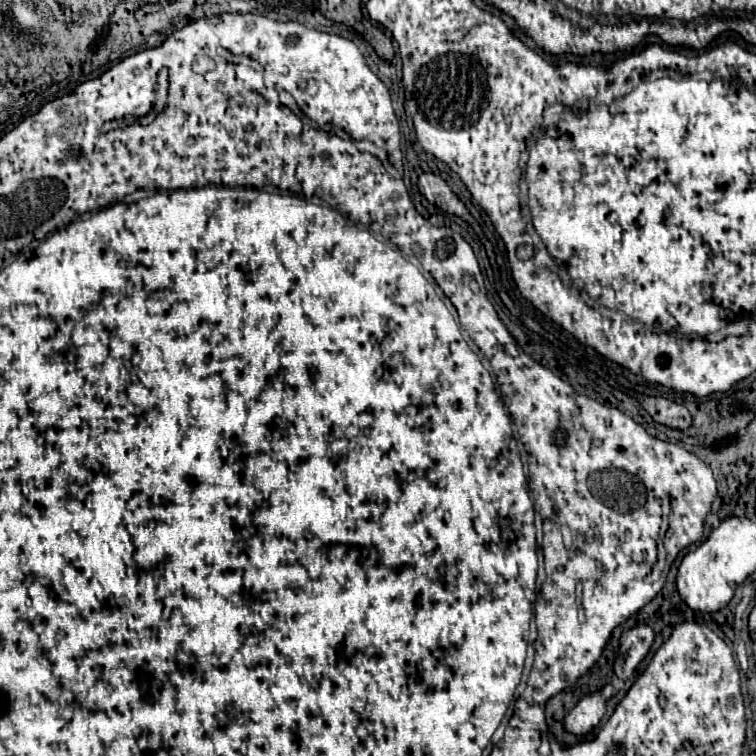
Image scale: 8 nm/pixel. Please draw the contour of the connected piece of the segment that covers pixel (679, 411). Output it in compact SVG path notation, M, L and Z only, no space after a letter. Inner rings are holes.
M649 396L649 398L643 400L641 406L649 412L649 416L655 422L665 424L669 428L683 430L683 428L691 426L689 410L685 406L681 406L681 404L677 404L677 402L671 402L667 398L653 398L653 396Z

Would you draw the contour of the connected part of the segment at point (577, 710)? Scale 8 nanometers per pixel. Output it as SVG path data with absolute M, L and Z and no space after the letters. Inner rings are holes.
M610 684L606 689L601 689L597 694L591 694L587 698L583 698L565 718L563 718L563 728L569 734L575 736L585 736L587 732L591 732L603 718L603 700L601 700L601 692L611 692L614 696L614 688Z

